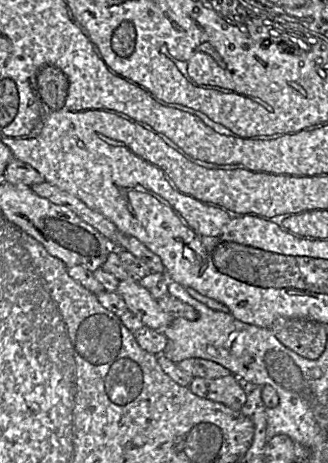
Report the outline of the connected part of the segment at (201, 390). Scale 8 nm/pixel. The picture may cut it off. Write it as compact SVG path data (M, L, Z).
M234 375L221 378L194 377L188 388L199 397L219 402L236 411L241 411L247 400L247 393Z

